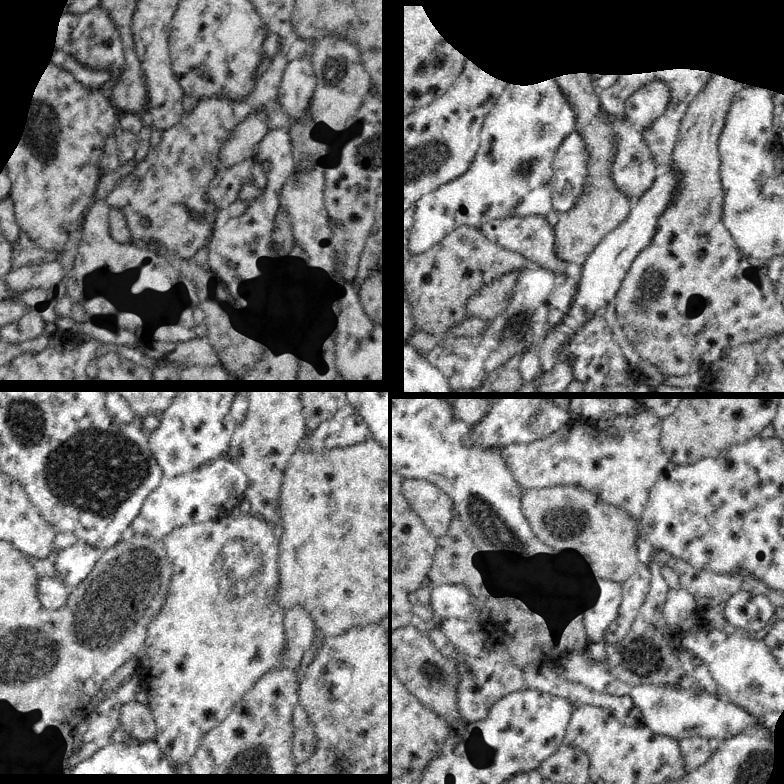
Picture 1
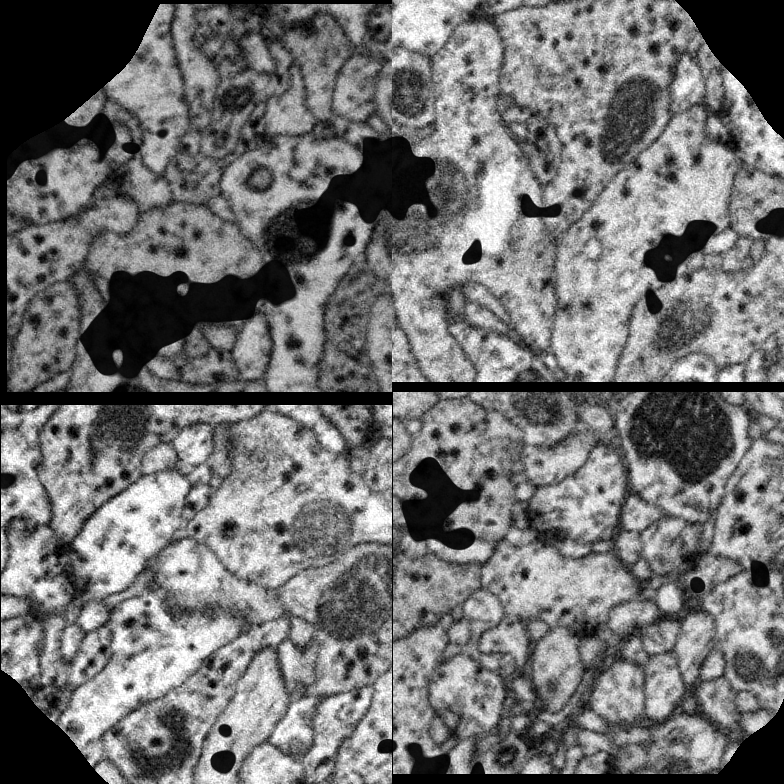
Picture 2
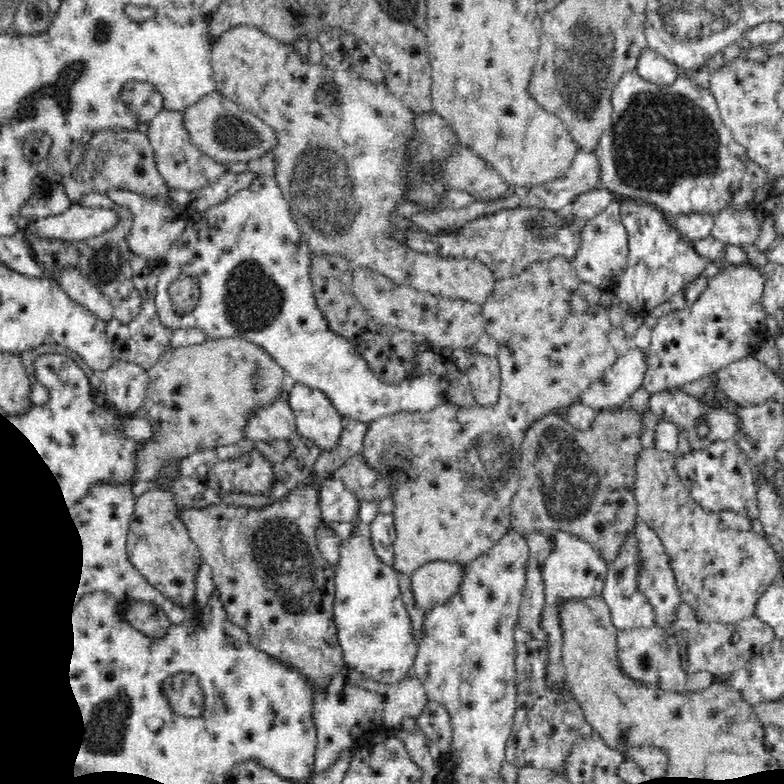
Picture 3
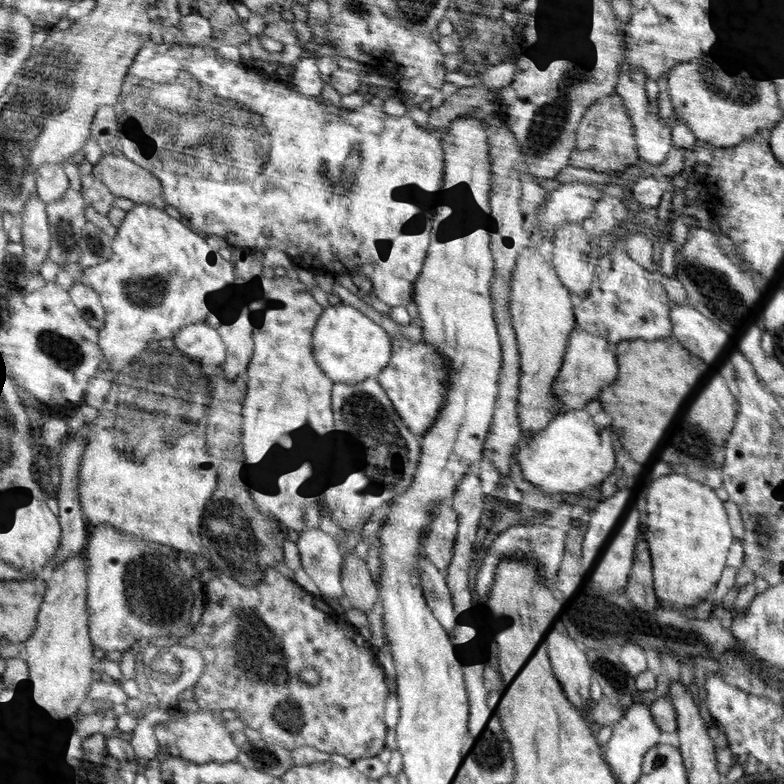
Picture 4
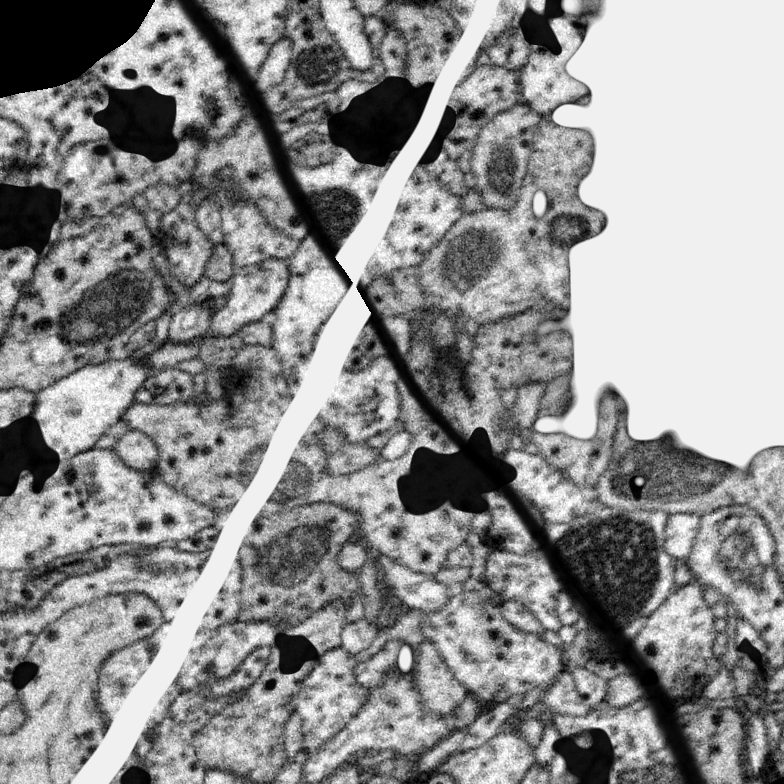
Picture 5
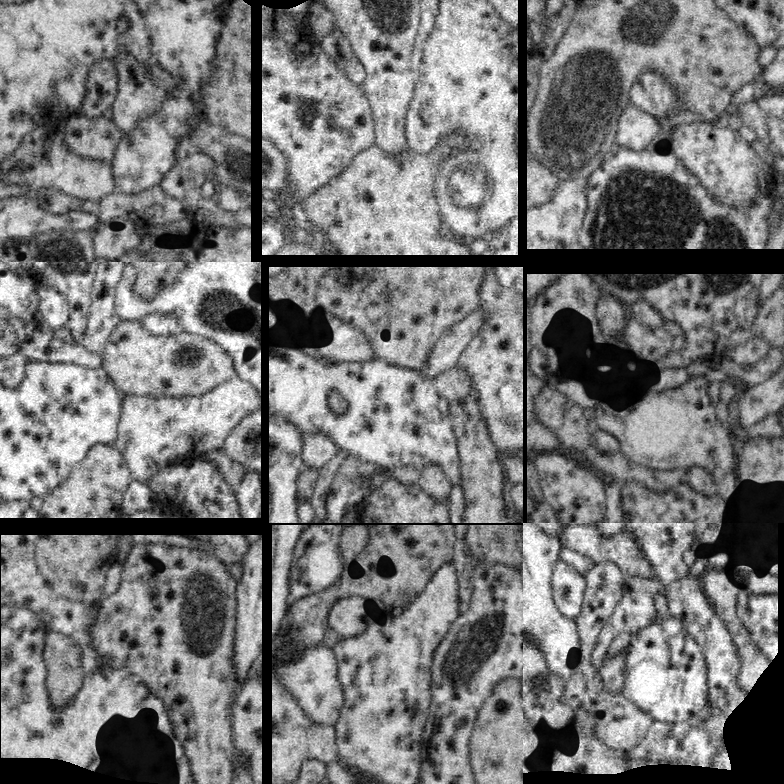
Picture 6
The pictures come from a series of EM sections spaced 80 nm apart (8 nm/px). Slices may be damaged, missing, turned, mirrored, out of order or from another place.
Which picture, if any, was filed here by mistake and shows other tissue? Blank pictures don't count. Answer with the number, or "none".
4

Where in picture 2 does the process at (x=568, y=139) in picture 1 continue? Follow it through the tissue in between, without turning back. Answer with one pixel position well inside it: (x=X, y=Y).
(x=126, y=533)

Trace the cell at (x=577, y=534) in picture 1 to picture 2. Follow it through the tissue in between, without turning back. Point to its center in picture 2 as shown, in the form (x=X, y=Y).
(x=186, y=257)

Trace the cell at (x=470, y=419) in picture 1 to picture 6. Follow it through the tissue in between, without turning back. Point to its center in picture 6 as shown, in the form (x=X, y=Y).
(x=320, y=448)

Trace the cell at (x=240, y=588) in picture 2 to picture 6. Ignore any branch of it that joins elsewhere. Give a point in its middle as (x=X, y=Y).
(x=349, y=615)

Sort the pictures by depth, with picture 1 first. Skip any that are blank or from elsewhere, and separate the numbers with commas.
1, 6, 5, 3, 2

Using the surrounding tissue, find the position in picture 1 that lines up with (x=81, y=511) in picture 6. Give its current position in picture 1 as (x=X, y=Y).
(x=722, y=412)

